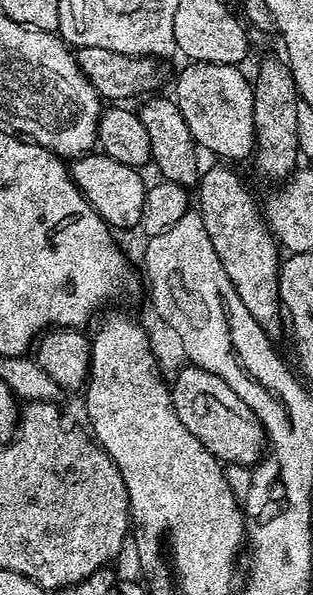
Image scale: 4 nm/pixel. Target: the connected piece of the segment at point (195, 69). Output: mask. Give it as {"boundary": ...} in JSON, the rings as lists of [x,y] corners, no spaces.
{"boundary":[[[186,63],[186,68],[177,76],[177,93],[175,99],[187,126],[191,130],[194,141],[202,149],[218,152],[229,160],[241,160],[254,155],[254,130],[252,118],[251,80],[241,73],[240,67],[232,64],[198,64]]]}

